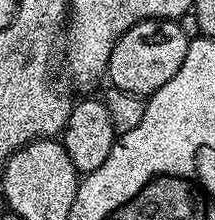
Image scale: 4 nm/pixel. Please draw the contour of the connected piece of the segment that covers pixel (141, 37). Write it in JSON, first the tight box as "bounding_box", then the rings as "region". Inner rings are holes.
{"bounding_box":[108,20,191,98],"region":[[[177,20],[142,21],[133,25],[116,43],[110,56],[108,81],[113,88],[128,91],[137,97],[149,98],[150,94],[160,91],[184,63],[191,40],[184,37]]]}

